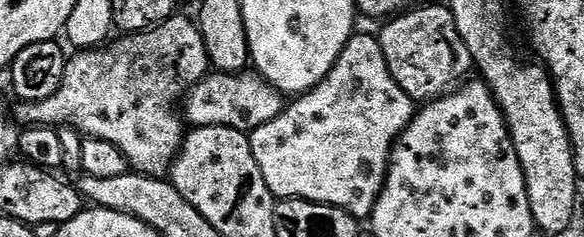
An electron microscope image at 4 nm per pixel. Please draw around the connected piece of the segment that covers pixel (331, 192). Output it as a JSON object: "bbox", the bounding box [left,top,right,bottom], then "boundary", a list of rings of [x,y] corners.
{"bbox":[248,32,416,219],"boundary":[[[355,32],[329,75],[315,89],[291,101],[294,102],[279,117],[263,120],[260,127],[251,129],[248,134],[252,155],[256,155],[260,175],[264,175],[270,194],[275,199],[295,197],[331,205],[355,219],[369,218],[386,181],[390,152],[416,112],[416,102],[392,79],[392,71],[388,71],[381,40],[375,34],[373,37],[370,33]]]}

